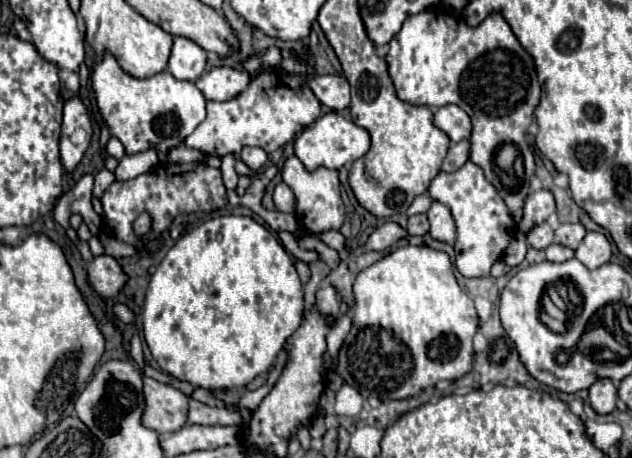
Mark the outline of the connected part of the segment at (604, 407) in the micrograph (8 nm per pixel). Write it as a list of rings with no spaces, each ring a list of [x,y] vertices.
[[[598,379],[590,385],[590,405],[600,415],[616,409],[616,387],[610,379]]]

